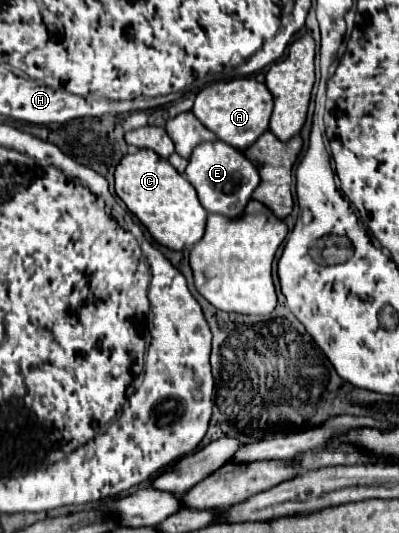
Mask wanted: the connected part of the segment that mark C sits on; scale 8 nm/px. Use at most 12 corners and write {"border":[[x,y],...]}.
{"border":[[152,150],[122,156],[116,194],[172,250],[204,236],[192,184]]}

